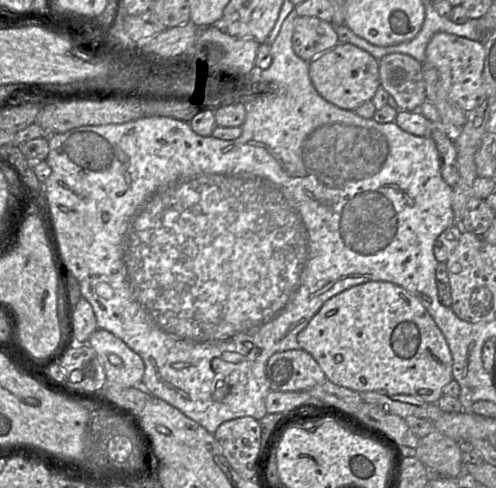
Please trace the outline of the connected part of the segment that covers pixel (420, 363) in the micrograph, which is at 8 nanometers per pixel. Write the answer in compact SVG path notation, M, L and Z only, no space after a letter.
M368 281L333 296L297 335L297 341L316 360L328 381L358 393L386 391L437 403L443 387L453 379L452 355L442 332L416 297L391 282Z

